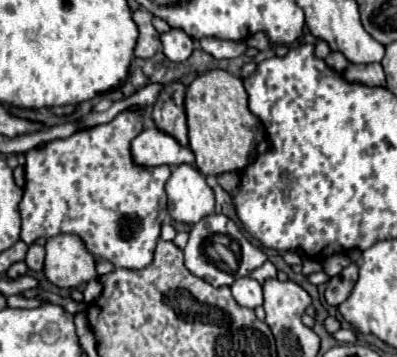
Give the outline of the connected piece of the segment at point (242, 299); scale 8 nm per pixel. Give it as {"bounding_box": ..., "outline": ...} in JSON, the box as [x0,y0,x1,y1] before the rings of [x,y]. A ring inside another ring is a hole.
{"bounding_box":[232,277,262,309],"outline":[[[242,277],[232,283],[232,295],[238,305],[256,309],[262,305],[262,285],[252,277]]]}

